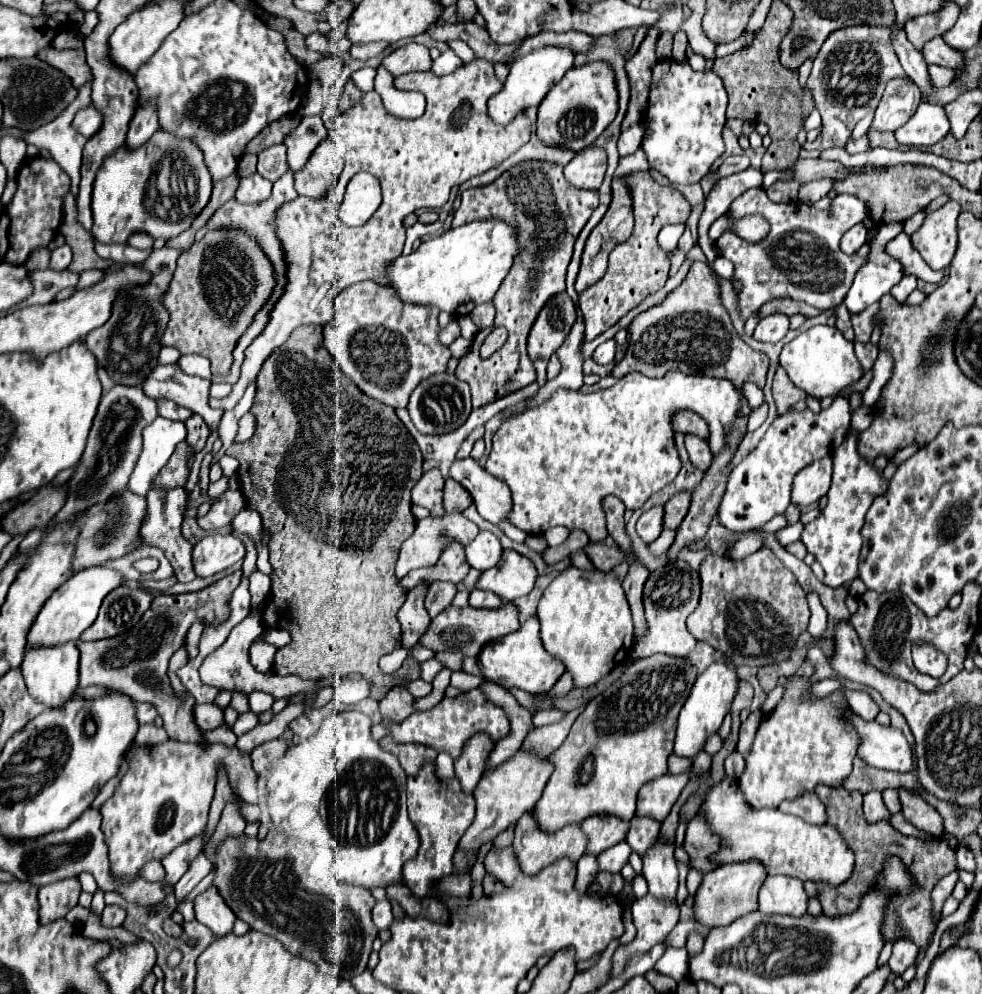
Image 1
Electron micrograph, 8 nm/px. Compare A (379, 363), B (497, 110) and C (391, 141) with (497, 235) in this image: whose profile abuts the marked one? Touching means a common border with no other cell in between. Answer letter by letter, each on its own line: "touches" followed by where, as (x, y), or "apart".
A: touches (410, 303)
B: apart
C: touches (386, 265)

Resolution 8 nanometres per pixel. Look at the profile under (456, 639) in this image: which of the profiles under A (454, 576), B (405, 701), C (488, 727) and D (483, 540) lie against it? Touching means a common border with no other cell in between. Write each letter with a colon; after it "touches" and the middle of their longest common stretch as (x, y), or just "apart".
A: apart
B: apart
C: apart
D: apart

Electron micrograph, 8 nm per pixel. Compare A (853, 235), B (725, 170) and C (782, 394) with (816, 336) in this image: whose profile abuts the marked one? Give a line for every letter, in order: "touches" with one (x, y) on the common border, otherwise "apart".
A: apart
B: apart
C: touches (791, 380)

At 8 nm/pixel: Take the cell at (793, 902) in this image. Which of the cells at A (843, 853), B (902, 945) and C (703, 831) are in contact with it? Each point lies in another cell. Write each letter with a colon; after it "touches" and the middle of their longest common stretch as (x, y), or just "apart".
A: touches (786, 875)
B: apart
C: apart

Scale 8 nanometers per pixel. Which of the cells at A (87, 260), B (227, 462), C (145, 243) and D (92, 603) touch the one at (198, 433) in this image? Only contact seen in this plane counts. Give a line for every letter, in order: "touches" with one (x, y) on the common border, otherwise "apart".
A: apart
B: apart
C: apart
D: apart

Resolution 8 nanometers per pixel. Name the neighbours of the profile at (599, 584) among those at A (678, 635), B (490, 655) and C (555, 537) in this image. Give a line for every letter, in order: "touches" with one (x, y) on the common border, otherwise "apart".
A: touches (630, 649)
B: touches (544, 647)
C: apart

